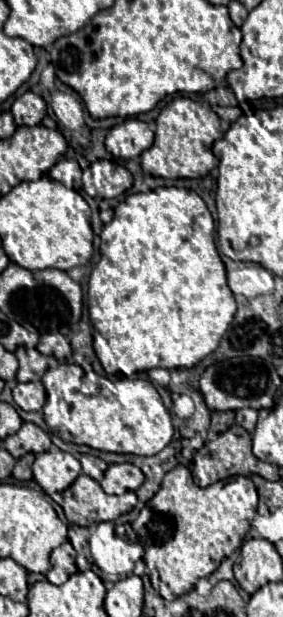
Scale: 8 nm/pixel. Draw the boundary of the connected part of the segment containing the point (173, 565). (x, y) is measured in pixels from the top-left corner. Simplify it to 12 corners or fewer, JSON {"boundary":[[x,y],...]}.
{"boundary":[[165,474],[133,528],[172,601],[241,546],[257,512],[247,476],[199,488]]}

